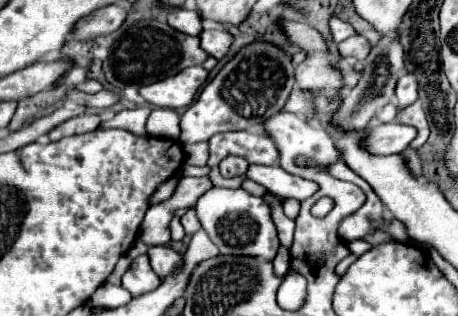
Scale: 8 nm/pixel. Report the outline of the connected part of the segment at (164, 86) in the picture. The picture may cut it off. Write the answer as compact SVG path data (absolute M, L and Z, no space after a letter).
M189 67L177 75L165 77L157 83L145 85L139 89L143 99L155 107L181 109L193 103L197 91L207 81L209 73L203 67Z

